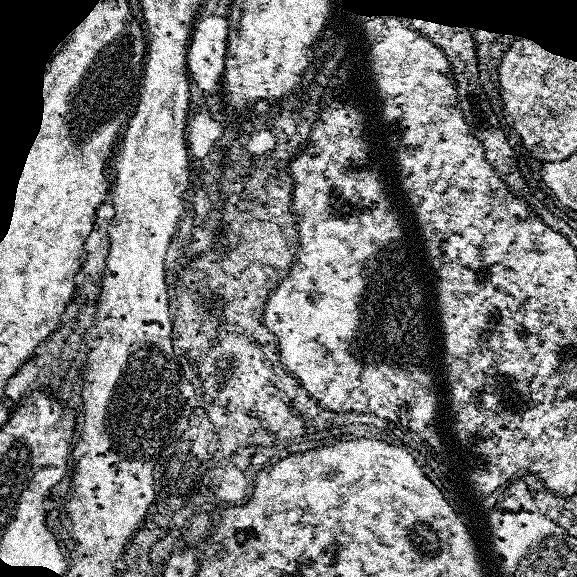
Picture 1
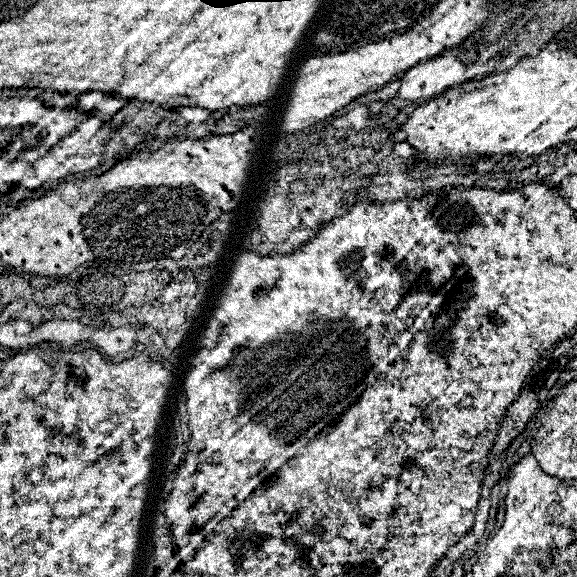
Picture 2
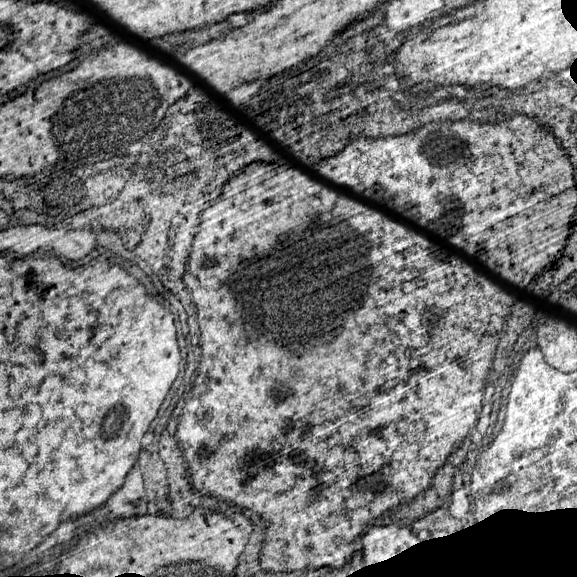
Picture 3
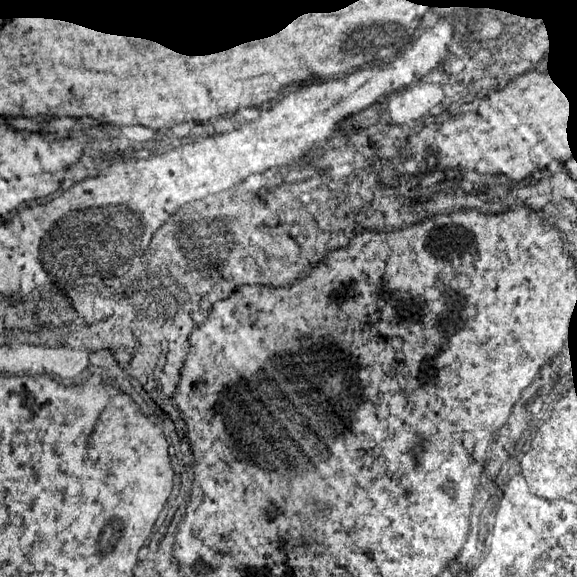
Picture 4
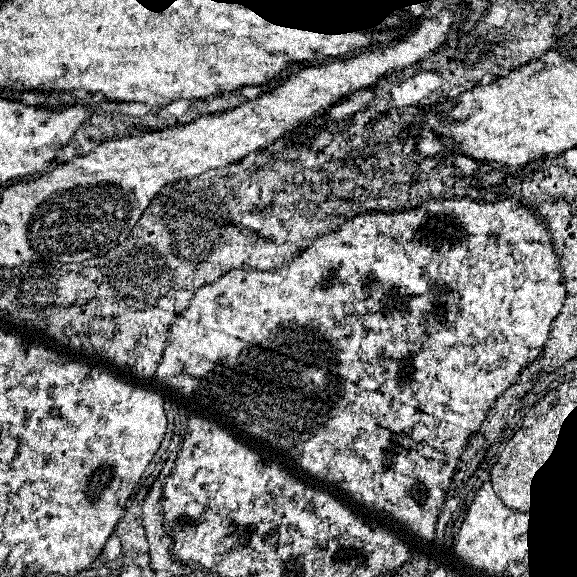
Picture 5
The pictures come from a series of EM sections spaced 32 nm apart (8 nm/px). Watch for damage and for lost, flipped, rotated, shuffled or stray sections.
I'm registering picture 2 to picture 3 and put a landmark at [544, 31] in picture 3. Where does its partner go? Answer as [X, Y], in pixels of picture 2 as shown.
[566, 100]

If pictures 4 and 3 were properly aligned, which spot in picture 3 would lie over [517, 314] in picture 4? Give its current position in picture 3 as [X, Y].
[514, 218]

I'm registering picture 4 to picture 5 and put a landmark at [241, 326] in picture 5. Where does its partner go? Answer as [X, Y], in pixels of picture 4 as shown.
[260, 337]

